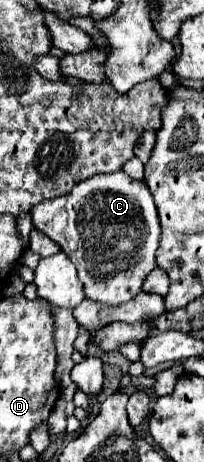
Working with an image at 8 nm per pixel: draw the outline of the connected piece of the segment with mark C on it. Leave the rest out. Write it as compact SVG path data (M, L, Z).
M123 170L111 174L97 174L73 186L71 192L53 198L51 202L39 202L35 210L31 210L33 226L47 234L53 242L61 246L61 250L71 258L79 272L79 280L85 286L85 296L97 300L107 306L117 306L139 294L145 276L157 266L155 250L159 244L159 218L157 208L153 204L153 196L145 182L137 182L129 178Z

